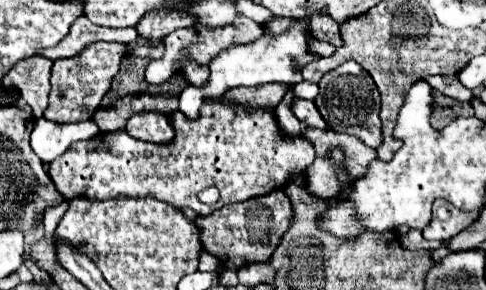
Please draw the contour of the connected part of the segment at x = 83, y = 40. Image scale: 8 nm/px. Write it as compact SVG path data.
M81 16L73 22L71 32L67 34L67 38L63 38L57 46L53 48L45 48L45 50L37 50L39 56L49 58L49 60L57 60L57 58L71 58L73 54L79 54L85 46L93 44L93 42L123 42L123 44L131 44L133 40L137 40L137 30L135 28L125 28L125 30L115 30L115 28L103 28L97 26L93 22L89 22L89 18Z

